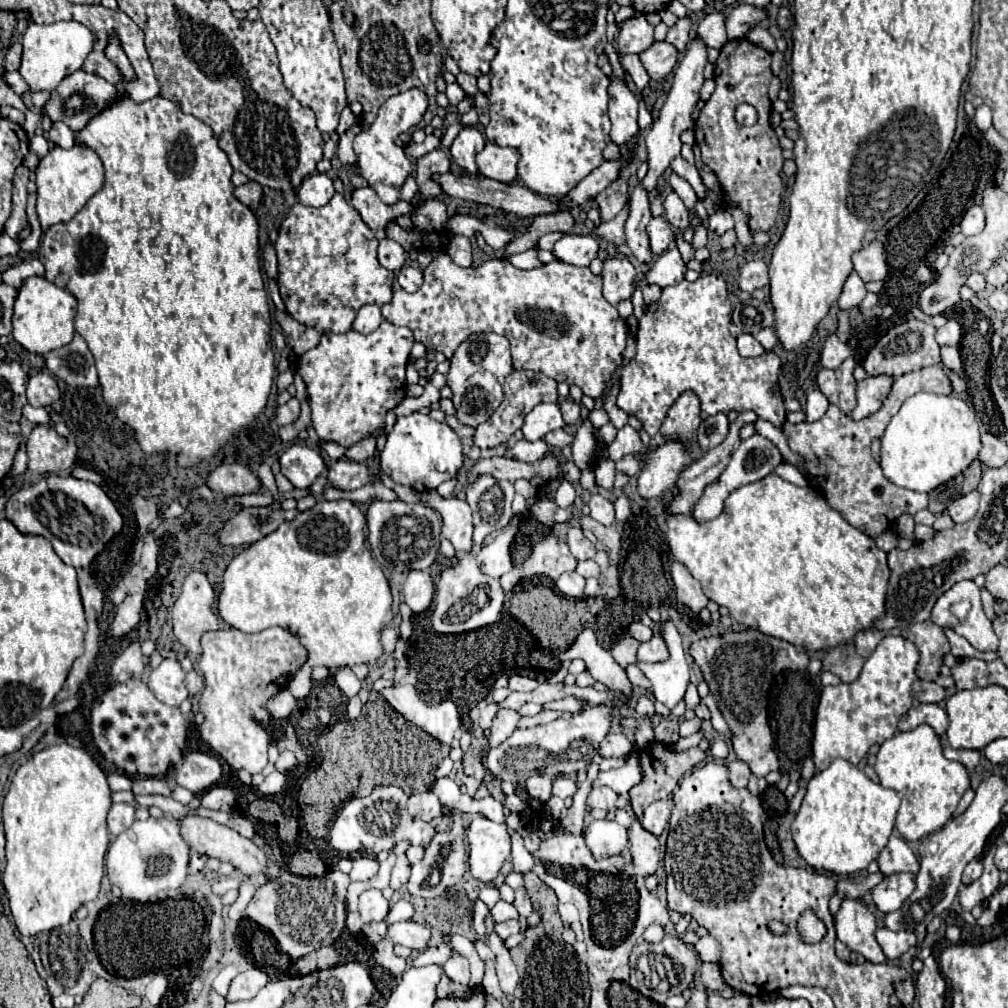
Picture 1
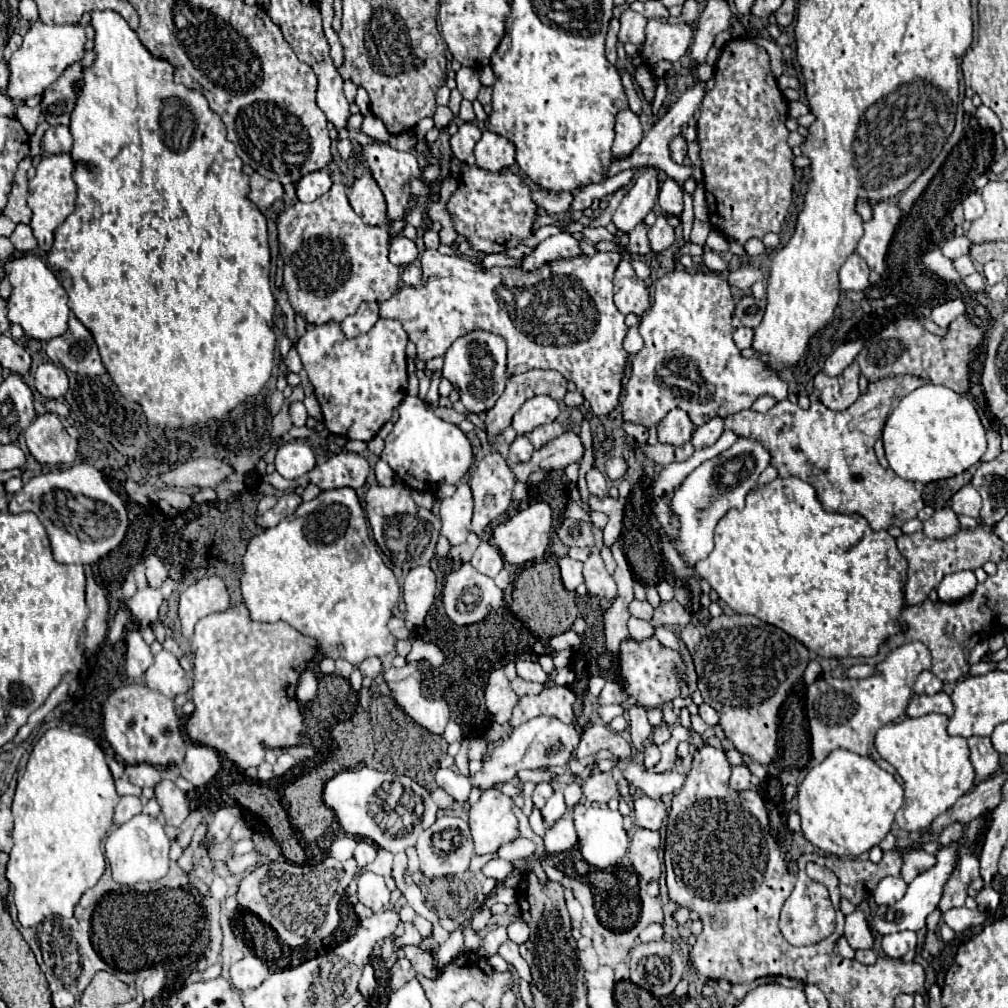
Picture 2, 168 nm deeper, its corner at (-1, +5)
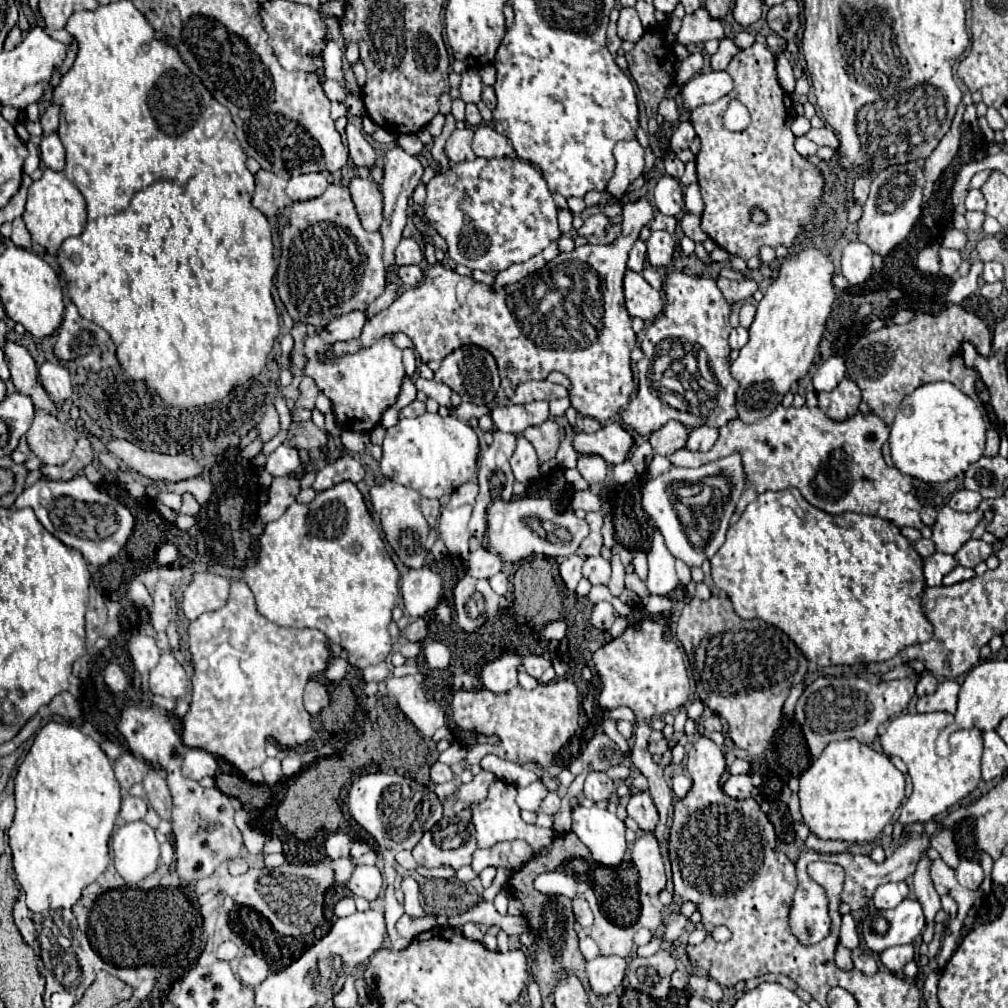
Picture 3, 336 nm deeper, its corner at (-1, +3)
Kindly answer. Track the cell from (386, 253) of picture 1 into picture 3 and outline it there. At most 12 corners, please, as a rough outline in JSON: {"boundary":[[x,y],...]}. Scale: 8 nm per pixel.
{"boundary":[[414,239],[396,247],[396,265],[420,265],[424,253]]}

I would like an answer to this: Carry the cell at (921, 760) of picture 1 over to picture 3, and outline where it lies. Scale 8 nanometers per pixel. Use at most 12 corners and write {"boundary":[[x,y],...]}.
{"boundary":[[906,713],[880,735],[906,763],[912,793],[900,823],[926,823],[970,795],[982,733],[936,737],[952,713]]}

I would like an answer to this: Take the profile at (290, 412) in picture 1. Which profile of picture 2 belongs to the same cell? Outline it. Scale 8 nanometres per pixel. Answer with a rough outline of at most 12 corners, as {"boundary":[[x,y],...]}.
{"boundary":[[304,403],[290,405],[294,427],[304,427],[308,419]]}

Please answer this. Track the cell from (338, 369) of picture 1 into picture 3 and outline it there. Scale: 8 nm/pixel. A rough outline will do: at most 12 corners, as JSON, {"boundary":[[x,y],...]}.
{"boundary":[[384,335],[334,355],[304,339],[304,375],[336,423],[370,433],[396,403],[402,351]]}

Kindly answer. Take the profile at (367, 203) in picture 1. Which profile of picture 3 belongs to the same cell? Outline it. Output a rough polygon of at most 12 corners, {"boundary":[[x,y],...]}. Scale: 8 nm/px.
{"boundary":[[354,177],[350,195],[366,231],[382,225],[382,193]]}

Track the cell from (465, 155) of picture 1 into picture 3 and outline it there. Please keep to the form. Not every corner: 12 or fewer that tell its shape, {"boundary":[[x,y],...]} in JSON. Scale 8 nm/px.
{"boundary":[[456,129],[446,141],[450,161],[472,161],[474,131]]}

